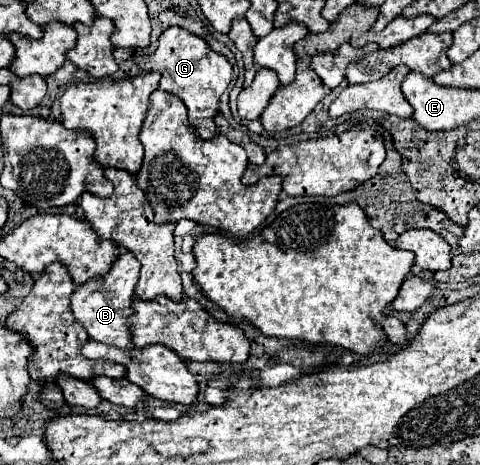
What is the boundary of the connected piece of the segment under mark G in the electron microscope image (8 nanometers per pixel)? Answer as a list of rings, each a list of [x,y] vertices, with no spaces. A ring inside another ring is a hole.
[[[170,27],[160,35],[156,51],[148,57],[140,57],[136,63],[144,73],[150,73],[150,71],[162,73],[160,89],[184,101],[188,109],[190,125],[196,129],[196,133],[202,139],[212,139],[216,135],[214,117],[218,113],[218,101],[232,77],[232,65],[224,55],[214,53],[208,47],[208,43],[198,35],[192,35],[182,27]]]

